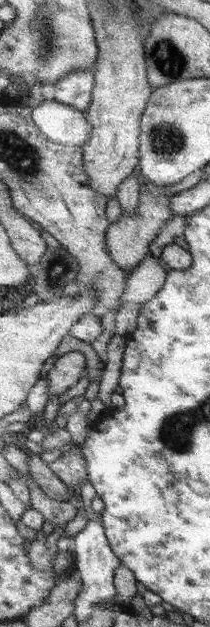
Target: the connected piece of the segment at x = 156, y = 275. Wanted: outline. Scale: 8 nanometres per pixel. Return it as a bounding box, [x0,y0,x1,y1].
[120,255,167,305]

